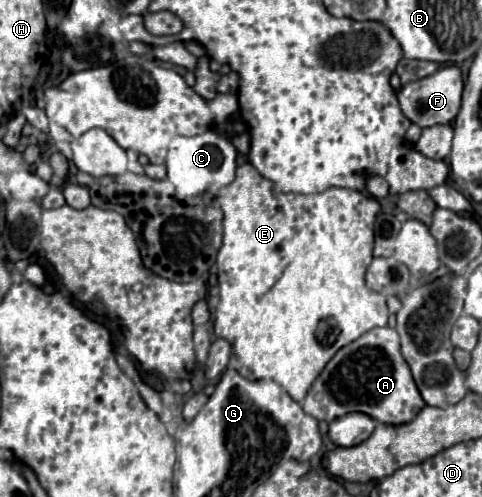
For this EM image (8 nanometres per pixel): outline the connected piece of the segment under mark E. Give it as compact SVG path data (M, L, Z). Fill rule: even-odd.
M252 164L238 166L236 180L222 190L220 204L222 204L222 246L216 257L218 261L216 264L218 264L220 302L218 302L216 314L213 315L208 324L199 328L206 328L207 330L212 325L212 329L214 330L214 334L211 335L210 333L212 340L215 337L222 337L226 338L232 344L230 366L240 376L244 376L248 380L274 380L276 384L284 386L284 390L296 402L302 402L304 396L308 394L312 382L318 378L318 374L324 370L324 366L332 360L332 356L340 348L344 348L346 344L354 342L358 336L366 334L374 326L386 326L386 322L388 322L386 296L384 294L376 294L374 290L366 288L366 284L364 284L366 266L368 266L368 262L372 262L374 224L376 224L376 216L381 212L380 204L374 198L370 198L370 196L366 196L366 194L362 194L358 190L346 190L346 188L328 188L322 194L312 194L312 196L304 196L304 194L280 194L280 192L276 192L274 184L268 182L264 176L260 176L260 172Z

